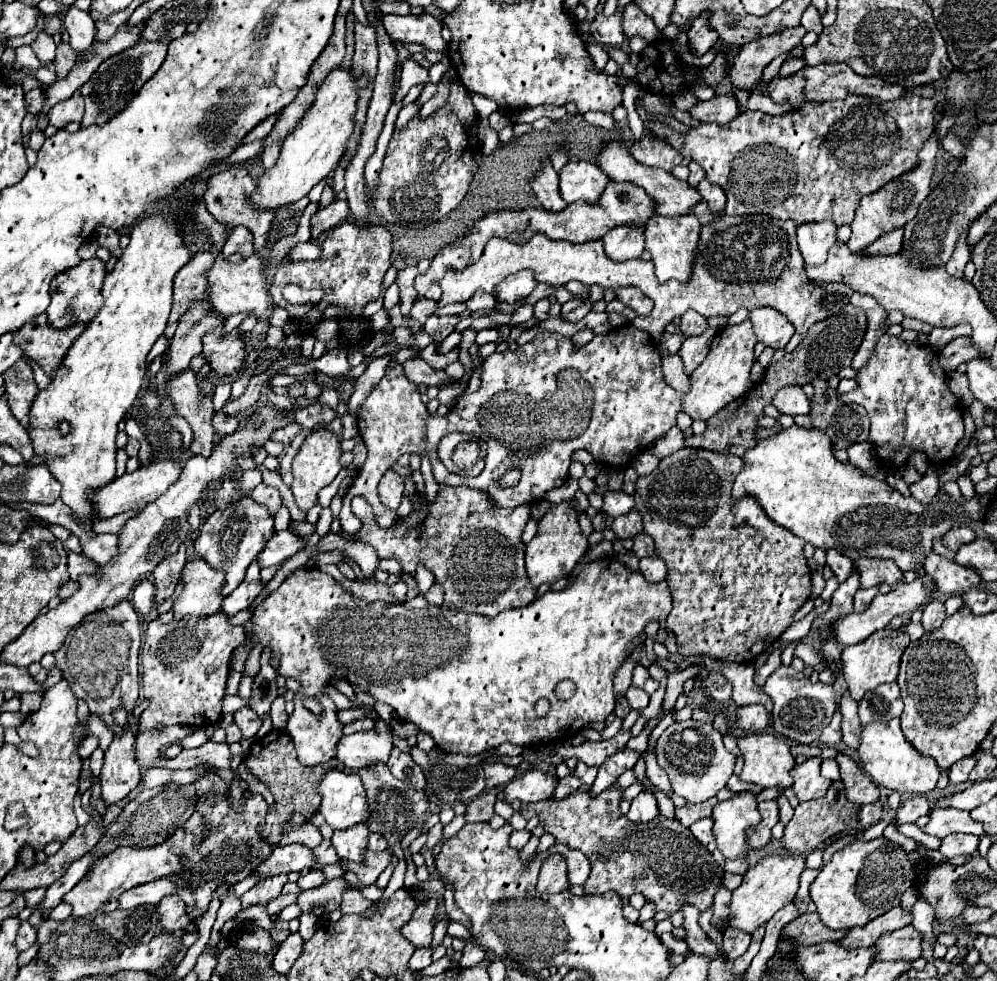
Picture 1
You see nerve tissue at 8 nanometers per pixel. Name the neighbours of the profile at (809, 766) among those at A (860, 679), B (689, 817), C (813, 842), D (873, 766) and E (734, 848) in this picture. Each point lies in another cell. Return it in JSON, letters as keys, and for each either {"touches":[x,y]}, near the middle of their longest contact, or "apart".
{"A":"apart","B":"apart","C":{"touches":[818,798]},"D":"apart","E":"apart"}

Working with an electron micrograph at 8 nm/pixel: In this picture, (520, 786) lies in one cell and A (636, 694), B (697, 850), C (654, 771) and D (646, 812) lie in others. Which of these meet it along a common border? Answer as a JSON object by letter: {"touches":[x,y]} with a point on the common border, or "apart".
{"A":"apart","B":{"touches":[537,801]},"C":"apart","D":"apart"}

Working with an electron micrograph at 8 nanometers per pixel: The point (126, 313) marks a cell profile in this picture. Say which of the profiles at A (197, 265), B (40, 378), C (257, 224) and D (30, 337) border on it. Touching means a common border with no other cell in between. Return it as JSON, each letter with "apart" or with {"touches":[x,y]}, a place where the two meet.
{"A":{"touches":[172,295]},"B":{"touches":[47,384]},"C":{"touches":[203,190]},"D":{"touches":[67,350]}}

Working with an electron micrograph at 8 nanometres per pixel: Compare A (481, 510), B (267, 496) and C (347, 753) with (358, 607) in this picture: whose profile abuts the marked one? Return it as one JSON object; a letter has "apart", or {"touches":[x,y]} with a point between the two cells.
{"A":{"touches":[487,615]},"B":"apart","C":{"touches":[337,744]}}

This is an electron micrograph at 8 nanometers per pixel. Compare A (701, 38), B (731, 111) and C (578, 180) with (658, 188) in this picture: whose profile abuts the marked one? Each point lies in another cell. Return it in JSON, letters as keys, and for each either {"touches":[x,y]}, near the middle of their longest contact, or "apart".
{"A":"apart","B":"apart","C":{"touches":[603,171]}}

